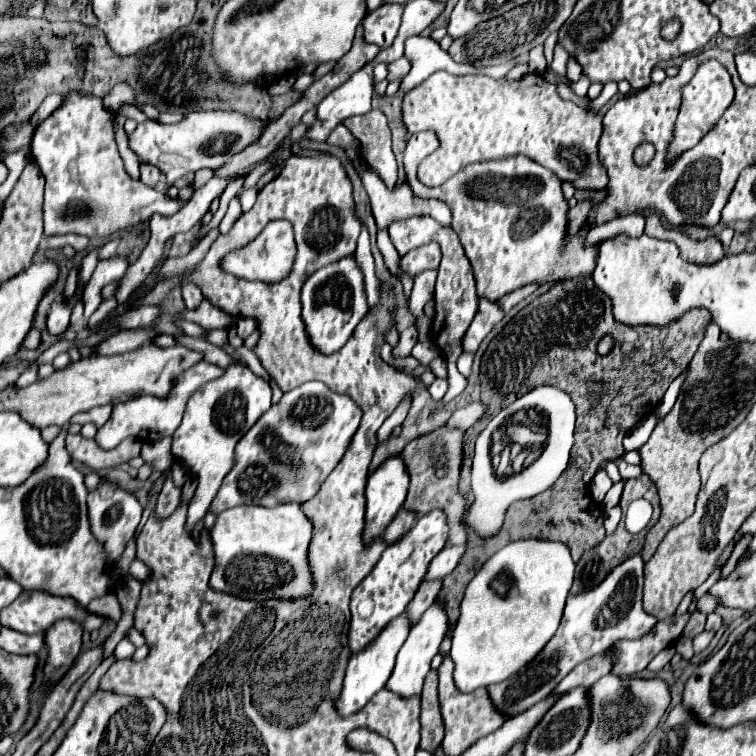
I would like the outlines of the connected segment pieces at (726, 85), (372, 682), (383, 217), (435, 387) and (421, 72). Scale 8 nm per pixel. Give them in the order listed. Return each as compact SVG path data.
M718 60L702 62L690 84L682 88L682 106L674 124L674 138L672 144L668 146L666 160L674 160L688 148L696 146L702 140L702 136L714 126L714 122L724 114L724 110L732 104L732 98L734 98L734 86L730 82L728 70Z
M404 612L404 616L398 616L396 620L392 620L392 624L388 624L388 628L384 628L384 632L380 632L380 636L376 636L376 640L366 650L362 650L360 654L358 652L352 654L348 668L346 668L344 688L342 688L342 694L336 702L336 708L342 716L352 716L352 714L360 712L364 708L364 704L386 686L386 682L394 670L396 654L398 654L400 646L406 642L410 628L412 628L412 622L410 622L408 614Z
M354 162L354 168L360 174L364 188L372 200L372 214L378 230L384 230L394 220L407 218L409 215L432 216L434 220L442 220L442 225L450 226L452 212L442 202L416 198L407 182L400 184L395 190L388 190L384 182L376 176L374 168L368 168L368 164Z
M436 378L436 380L430 384L428 392L430 392L430 394L432 394L432 398L438 402L438 400L442 400L442 396L446 394L446 388L448 388L446 380L444 380L444 378Z
M414 36L404 42L404 56L412 62L412 70L404 76L400 90L408 92L414 86L422 84L428 76L438 70L446 70L450 74L474 74L476 68L470 64L456 64L448 52L444 52L438 42L426 36Z

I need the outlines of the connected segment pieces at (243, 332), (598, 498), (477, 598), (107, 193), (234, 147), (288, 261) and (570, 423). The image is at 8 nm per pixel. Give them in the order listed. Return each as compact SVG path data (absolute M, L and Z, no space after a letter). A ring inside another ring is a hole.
M238 318L237 321L237 333L238 336L245 340L257 329L257 324L254 319L251 318Z
M598 472L598 474L592 478L592 482L590 482L590 496L592 496L592 500L594 500L596 504L600 504L600 502L604 500L606 492L610 490L610 486L612 486L612 480L610 480L604 472Z
M518 540L518 542L504 546L478 570L478 574L472 578L472 582L466 588L466 594L460 604L460 618L458 618L456 628L452 630L450 656L456 666L454 682L462 692L472 692L480 686L498 684L536 658L536 654L550 642L550 638L558 630L566 596L574 580L574 566L576 564L572 562L570 548L560 542ZM500 574L510 576L510 588L506 596L498 596L490 586L492 580Z
M70 94L68 102L36 128L32 138L32 156L46 178L44 206L42 206L46 236L80 234L88 238L108 238L120 230L148 222L154 214L170 216L178 212L180 208L178 200L172 200L166 194L156 192L154 188L148 188L140 180L132 180L126 174L124 162L114 142L112 124L114 124L114 114L102 106L102 98Z
M188 112L178 124L158 124L154 120L142 122L136 126L132 134L128 134L128 146L138 156L140 164L152 164L166 174L168 182L178 180L188 172L196 172L200 168L220 168L234 154L242 152L248 144L252 144L266 122L250 120L238 112Z
M276 220L276 222L270 222L262 230L262 234L258 238L254 238L250 244L226 254L222 268L238 278L278 282L284 276L288 276L292 262L294 262L294 256L296 256L296 244L294 244L294 234L292 234L292 224L286 220Z
M540 386L540 388L530 390L522 398L518 398L512 406L504 408L496 418L492 418L490 424L480 432L480 436L476 440L476 454L474 454L474 464L472 464L472 492L474 492L476 500L474 500L472 508L468 510L468 514L464 518L464 524L470 530L474 530L480 538L490 538L502 528L504 512L508 510L512 500L524 500L524 498L530 498L528 494L540 494L546 488L550 488L568 466L570 448L574 444L574 420L576 420L576 414L574 414L572 398L564 390L558 390L558 388L552 388L552 386ZM522 408L534 408L540 414L548 414L548 424L546 424L546 428L548 428L548 444L546 444L544 452L540 454L540 458L536 462L532 462L528 468L524 468L522 472L512 474L508 478L498 478L494 474L492 458L490 458L492 432L496 428L500 428L500 424L508 416L512 416L514 412L518 412Z

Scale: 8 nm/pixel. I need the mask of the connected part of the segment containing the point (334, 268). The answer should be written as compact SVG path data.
M354 256L328 264L318 272L314 272L304 282L300 300L302 300L302 320L308 332L308 340L312 340L312 346L326 356L338 352L348 342L354 328L368 312L362 272L358 270Z

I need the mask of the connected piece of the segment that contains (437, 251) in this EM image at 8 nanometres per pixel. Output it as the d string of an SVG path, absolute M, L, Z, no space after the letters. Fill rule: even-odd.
M437 243L420 246L416 250L411 250L400 260L402 268L410 274L416 276L416 272L426 270L427 268L439 268L442 259L440 246Z

